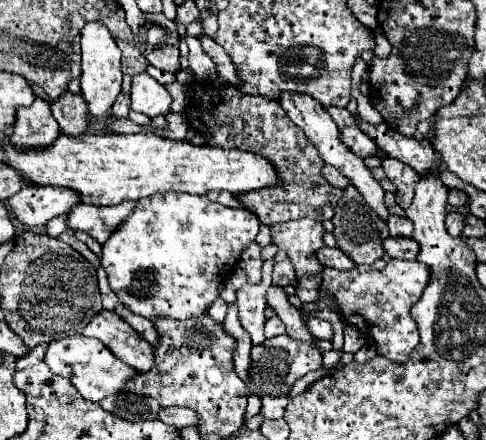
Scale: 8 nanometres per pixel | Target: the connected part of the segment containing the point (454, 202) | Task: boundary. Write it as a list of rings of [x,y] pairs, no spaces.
[[[448,189],[448,203],[454,209],[460,209],[466,201],[468,201],[468,195],[464,191],[460,191],[460,189]]]

